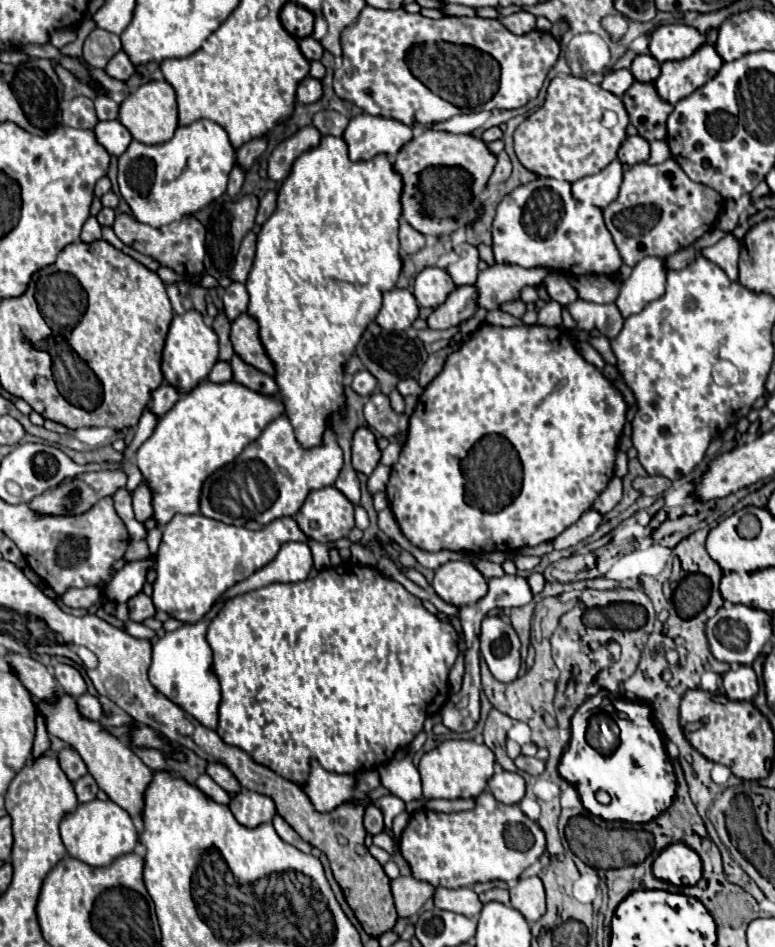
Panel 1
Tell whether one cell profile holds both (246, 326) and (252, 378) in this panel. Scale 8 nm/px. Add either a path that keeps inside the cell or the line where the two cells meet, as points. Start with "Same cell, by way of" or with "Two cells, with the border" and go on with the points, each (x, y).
Two cells, with the border (236, 355), (240, 356), (241, 360), (245, 361), (245, 364), (253, 365), (253, 368), (267, 373), (270, 377), (274, 377)

